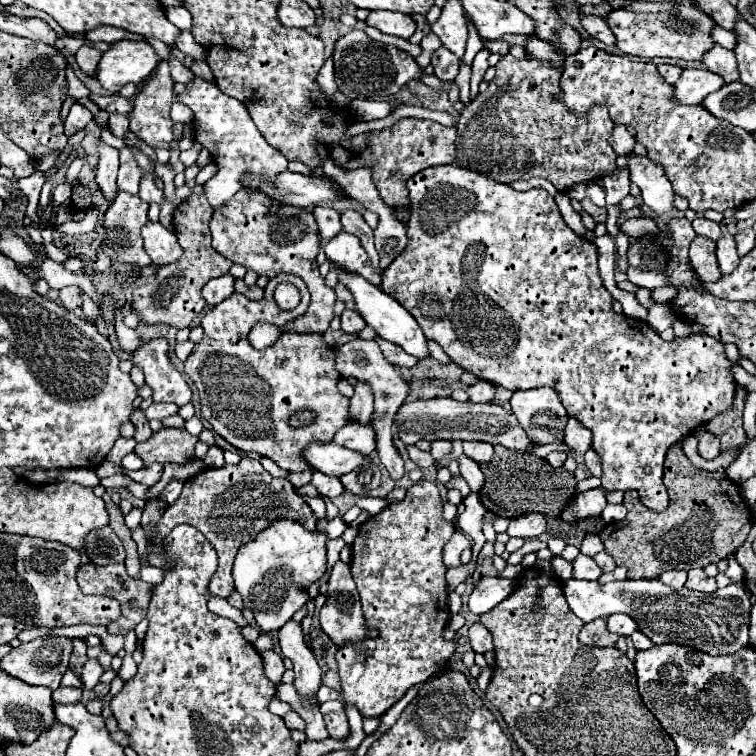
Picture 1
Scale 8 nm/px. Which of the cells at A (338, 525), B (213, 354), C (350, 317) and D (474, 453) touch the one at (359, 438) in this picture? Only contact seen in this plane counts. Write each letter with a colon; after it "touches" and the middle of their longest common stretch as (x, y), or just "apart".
A: apart
B: touches (338, 430)
C: apart
D: apart

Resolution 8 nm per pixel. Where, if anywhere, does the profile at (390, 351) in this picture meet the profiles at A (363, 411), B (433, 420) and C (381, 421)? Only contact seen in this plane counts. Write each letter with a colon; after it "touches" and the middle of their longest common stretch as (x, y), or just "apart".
A: apart
B: apart
C: touches (383, 353)

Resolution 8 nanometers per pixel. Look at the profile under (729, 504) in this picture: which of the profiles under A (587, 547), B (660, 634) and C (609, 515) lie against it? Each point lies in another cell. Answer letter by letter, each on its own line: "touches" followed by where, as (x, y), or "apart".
A: touches (602, 541)
B: touches (642, 578)
C: touches (620, 520)

